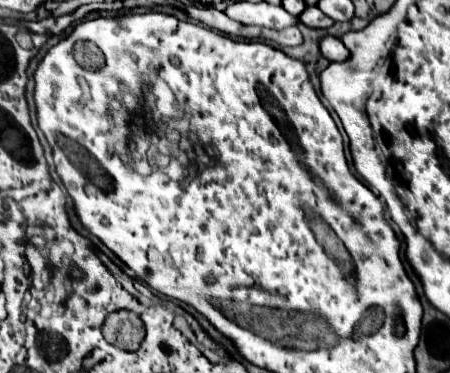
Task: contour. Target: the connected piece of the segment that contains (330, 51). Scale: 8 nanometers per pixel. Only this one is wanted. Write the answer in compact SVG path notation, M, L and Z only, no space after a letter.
M325 36L321 40L321 54L329 60L329 62L343 62L349 56L349 50L343 46L343 42L335 36Z

